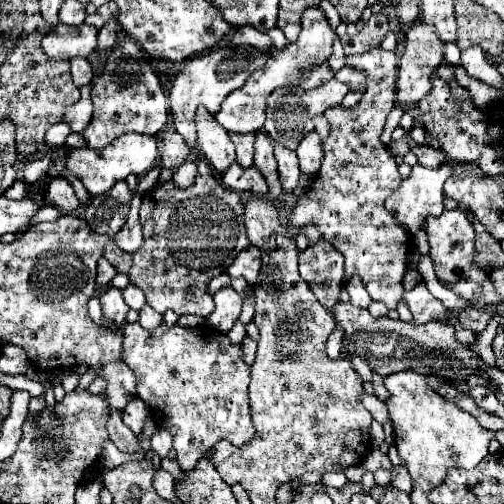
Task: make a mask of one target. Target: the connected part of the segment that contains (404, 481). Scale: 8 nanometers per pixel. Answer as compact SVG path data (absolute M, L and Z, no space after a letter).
M395 466L395 468L391 470L391 486L399 488L399 490L403 490L403 492L407 492L407 494L411 492L411 478L409 478L405 466Z

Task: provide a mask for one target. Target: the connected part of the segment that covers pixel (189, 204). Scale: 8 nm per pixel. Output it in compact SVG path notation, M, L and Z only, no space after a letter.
M200 159L197 163L197 177L193 186L189 186L189 190L181 190L175 188L171 182L167 184L159 184L155 188L151 188L149 192L143 194L143 204L141 204L141 226L143 226L143 246L141 250L127 254L127 252L105 252L103 256L119 270L119 272L127 272L131 276L131 282L135 286L139 286L145 296L147 296L147 304L165 314L167 310L181 314L197 314L207 318L213 312L213 298L205 292L207 288L199 288L199 274L209 274L203 272L203 268L207 270L217 270L213 274L225 272L227 270L227 262L229 256L239 254L241 250L245 250L249 246L247 234L245 234L245 226L241 222L241 214L243 214L243 200L239 196L239 192L223 188L223 184L213 176L213 170L206 159Z

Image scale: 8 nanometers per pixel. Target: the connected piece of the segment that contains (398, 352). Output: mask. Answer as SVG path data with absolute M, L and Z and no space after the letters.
M339 302L331 308L331 314L345 330L343 334L343 354L349 356L359 356L369 366L381 374L389 376L393 372L401 370L421 370L421 374L429 374L429 370L441 372L443 378L469 378L475 374L477 368L483 368L483 364L477 358L475 352L471 352L471 346L463 346L455 342L453 328L441 322L427 322L421 326L415 324L405 324L401 320L391 320L387 316L375 318L369 314L369 310L357 308L351 302Z

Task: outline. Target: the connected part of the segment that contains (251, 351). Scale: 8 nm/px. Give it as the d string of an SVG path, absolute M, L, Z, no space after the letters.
M245 336L245 340L243 340L241 348L243 348L243 354L245 354L245 362L251 366L251 364L255 362L255 354L257 354L257 342L255 342L255 340L251 340L249 336Z

